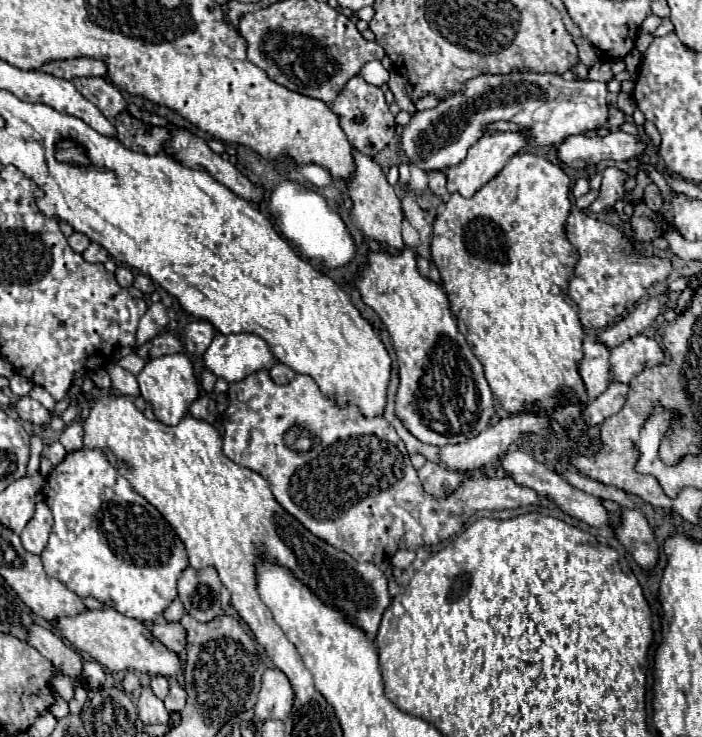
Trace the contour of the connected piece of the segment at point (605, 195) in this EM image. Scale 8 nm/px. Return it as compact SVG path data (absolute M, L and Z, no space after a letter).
M606 167L602 171L602 187L600 197L590 205L594 213L604 213L608 207L612 207L620 197L624 197L624 181L628 179L628 173L618 167Z

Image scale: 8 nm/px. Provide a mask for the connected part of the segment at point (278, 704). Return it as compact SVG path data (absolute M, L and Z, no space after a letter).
M266 669L260 683L258 701L254 713L258 719L280 719L284 721L292 709L294 693L288 677L280 669Z

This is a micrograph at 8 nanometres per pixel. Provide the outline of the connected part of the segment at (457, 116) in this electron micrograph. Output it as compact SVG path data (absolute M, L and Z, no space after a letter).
M506 73L506 75L478 75L464 83L462 93L450 93L446 99L442 99L434 109L416 111L408 125L404 125L400 143L404 149L404 155L408 157L408 163L418 165L422 171L446 171L458 161L464 161L466 151L474 141L488 135L484 129L486 125L492 125L496 121L512 121L524 129L524 135L528 141L532 141L536 147L544 145L558 145L570 135L578 135L590 129L598 129L606 125L608 121L608 103L606 103L606 83L596 81L566 81L562 75L556 73Z

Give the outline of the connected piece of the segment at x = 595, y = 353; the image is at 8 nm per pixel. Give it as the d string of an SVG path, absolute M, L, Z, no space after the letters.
M596 337L584 339L584 359L580 361L580 375L584 379L590 401L594 401L610 385L610 347L606 347Z

